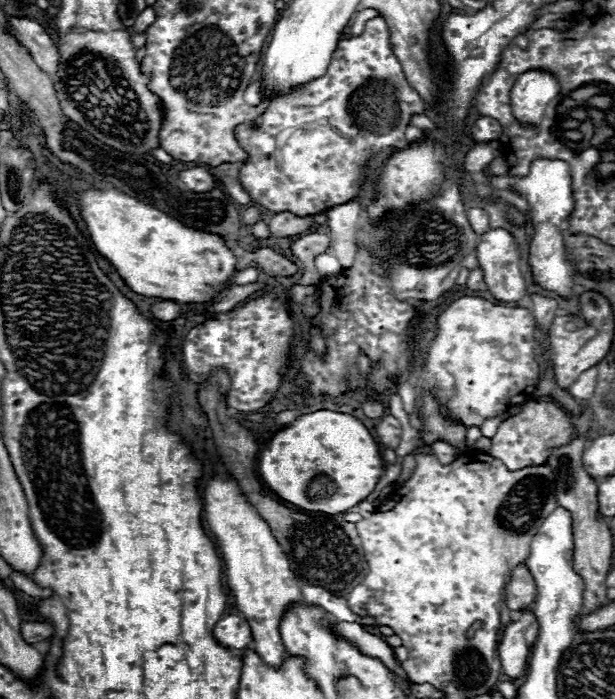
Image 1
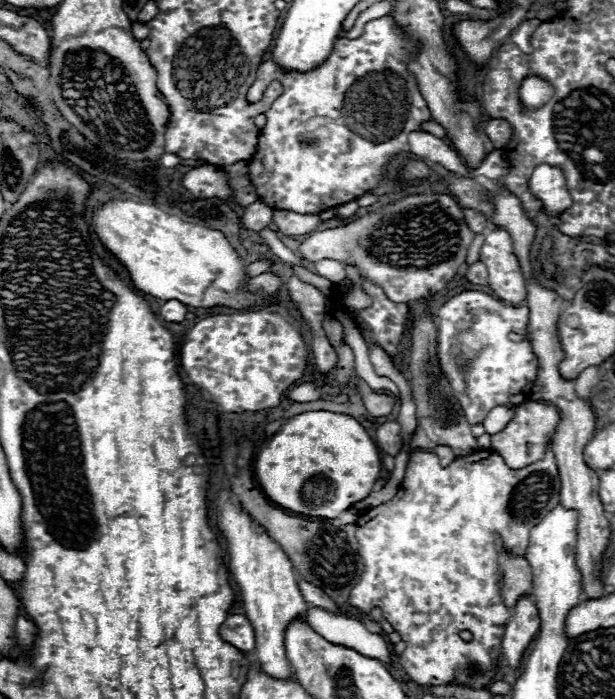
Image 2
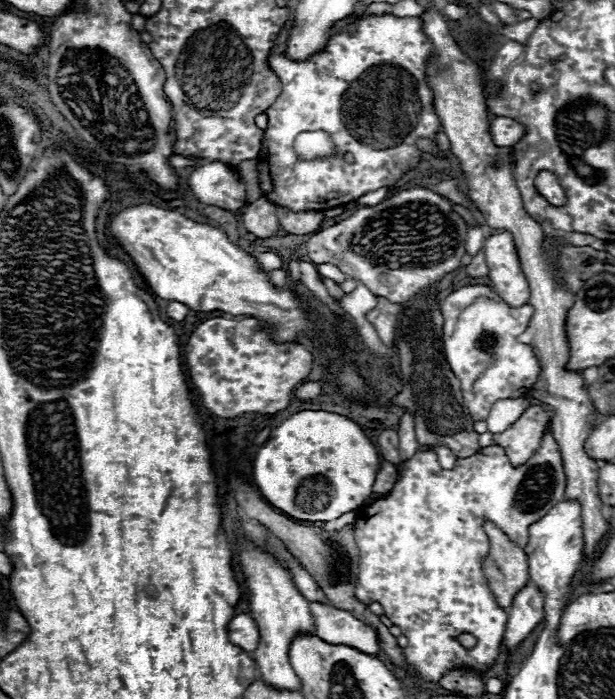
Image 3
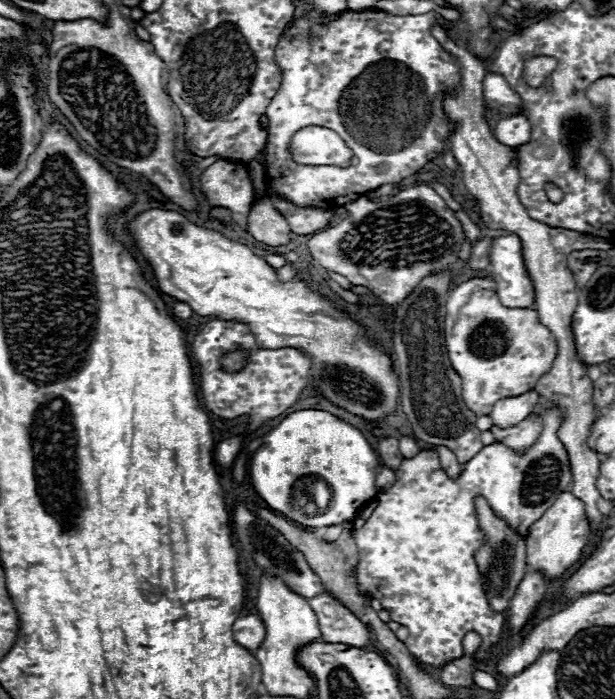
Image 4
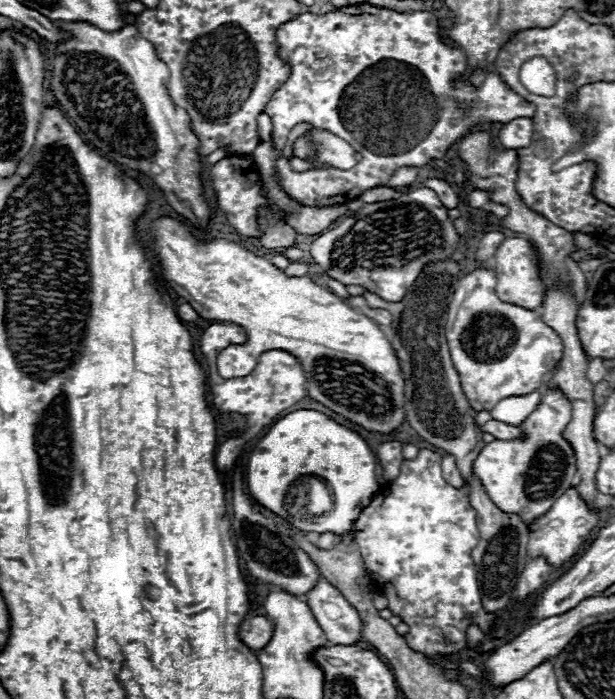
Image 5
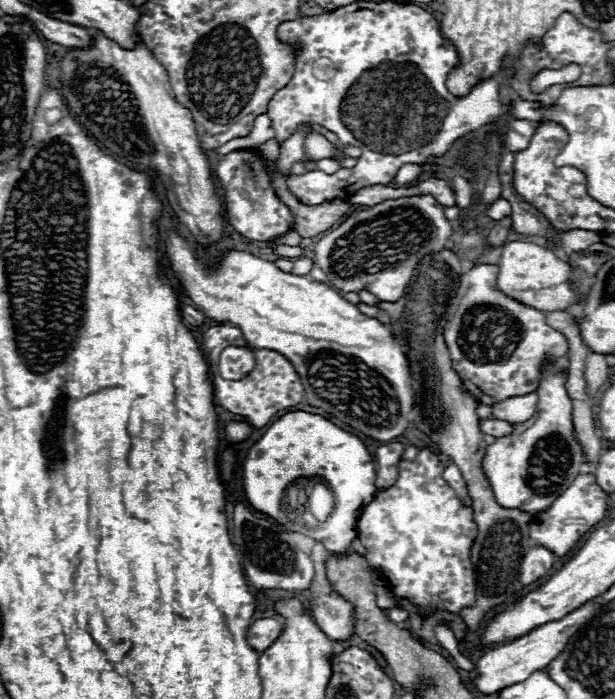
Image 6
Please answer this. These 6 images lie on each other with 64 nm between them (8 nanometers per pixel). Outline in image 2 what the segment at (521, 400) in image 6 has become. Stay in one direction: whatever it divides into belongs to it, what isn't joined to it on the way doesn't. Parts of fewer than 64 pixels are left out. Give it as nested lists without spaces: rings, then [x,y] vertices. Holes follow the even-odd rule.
[[[502,404],[502,406],[496,406],[494,410],[490,410],[490,414],[486,416],[484,420],[484,430],[486,434],[498,434],[506,428],[506,424],[516,416],[516,410],[518,410],[518,404]]]

